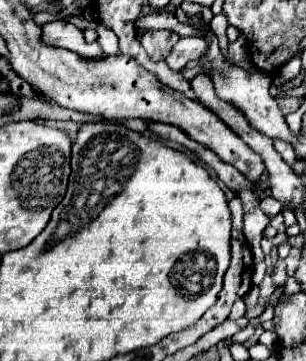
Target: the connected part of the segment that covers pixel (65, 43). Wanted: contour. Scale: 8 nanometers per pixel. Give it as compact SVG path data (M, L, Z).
M57 19L57 21L49 21L41 27L41 41L51 47L61 47L61 49L69 49L79 53L81 57L93 59L93 57L101 57L103 51L97 43L85 43L83 39L83 31L79 27L75 27L73 23L65 21L65 19Z

